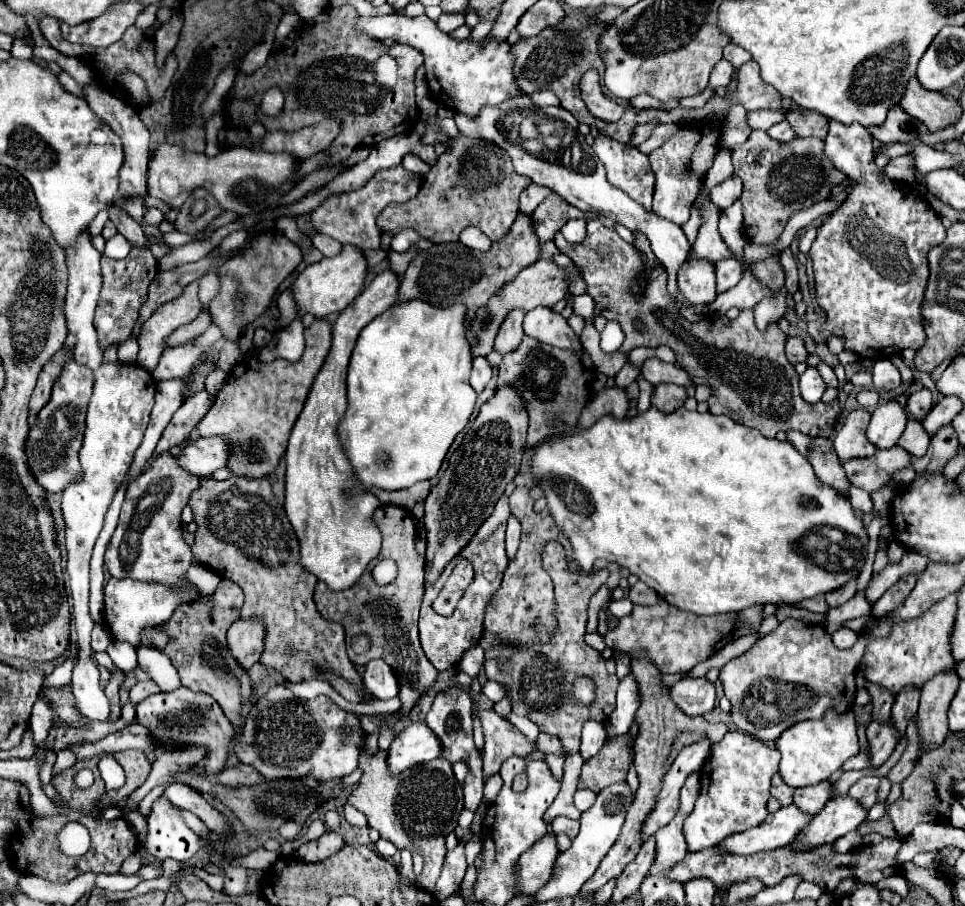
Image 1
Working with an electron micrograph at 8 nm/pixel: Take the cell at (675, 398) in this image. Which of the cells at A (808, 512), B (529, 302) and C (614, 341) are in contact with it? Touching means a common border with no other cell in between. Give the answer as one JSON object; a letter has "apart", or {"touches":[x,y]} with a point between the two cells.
{"A":{"touches":[664,411]},"B":"apart","C":"apart"}

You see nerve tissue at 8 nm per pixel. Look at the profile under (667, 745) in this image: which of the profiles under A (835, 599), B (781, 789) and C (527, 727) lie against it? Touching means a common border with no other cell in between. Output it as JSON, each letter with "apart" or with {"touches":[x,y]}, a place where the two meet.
{"A":"apart","B":"apart","C":"apart"}

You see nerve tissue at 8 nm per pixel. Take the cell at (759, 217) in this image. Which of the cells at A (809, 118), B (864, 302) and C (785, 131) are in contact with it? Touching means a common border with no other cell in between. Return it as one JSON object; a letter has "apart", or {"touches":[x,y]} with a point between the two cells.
{"A":{"touches":[811,136]},"B":{"touches":[832,162]},"C":{"touches":[780,140]}}

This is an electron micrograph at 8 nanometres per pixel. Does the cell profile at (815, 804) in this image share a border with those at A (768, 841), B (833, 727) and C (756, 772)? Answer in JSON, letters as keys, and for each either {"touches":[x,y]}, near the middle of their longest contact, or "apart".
{"A":{"touches":[804,811]},"B":{"touches":[811,785]},"C":"apart"}

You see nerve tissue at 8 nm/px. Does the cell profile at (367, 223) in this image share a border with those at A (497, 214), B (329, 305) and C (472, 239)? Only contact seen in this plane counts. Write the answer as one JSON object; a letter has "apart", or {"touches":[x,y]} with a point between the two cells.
{"A":{"touches":[398,203]},"B":{"touches":[354,245]},"C":"apart"}

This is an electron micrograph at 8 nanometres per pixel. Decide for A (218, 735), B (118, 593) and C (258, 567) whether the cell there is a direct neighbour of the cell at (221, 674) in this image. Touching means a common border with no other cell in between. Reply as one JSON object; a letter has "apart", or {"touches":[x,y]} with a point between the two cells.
{"A":{"touches":[214,699]},"B":{"touches":[175,609]},"C":{"touches":[240,589]}}

